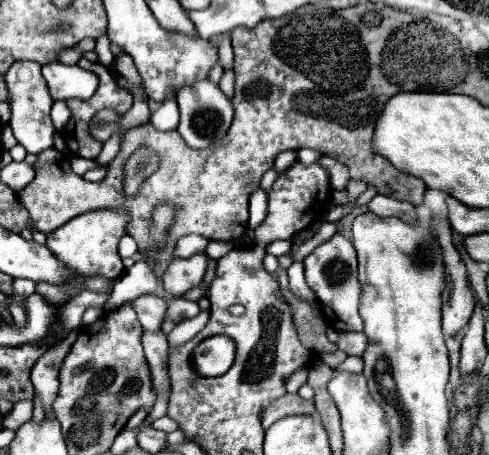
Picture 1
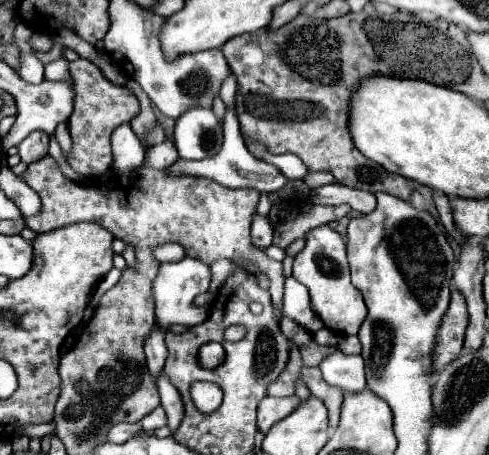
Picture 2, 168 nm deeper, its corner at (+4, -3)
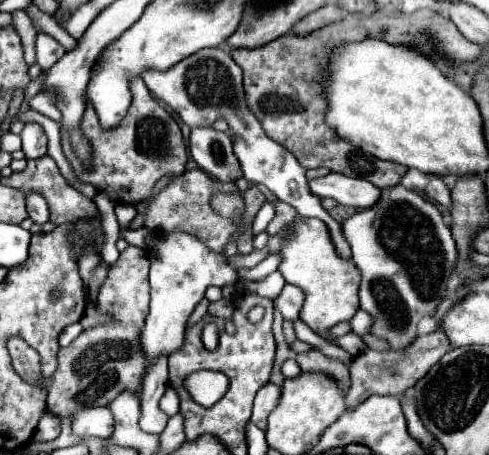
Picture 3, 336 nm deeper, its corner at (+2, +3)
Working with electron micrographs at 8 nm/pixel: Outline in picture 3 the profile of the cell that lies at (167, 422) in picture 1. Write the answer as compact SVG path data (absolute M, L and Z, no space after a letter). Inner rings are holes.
M168 386L164 396L160 398L160 410L164 410L168 416L178 414L178 394L176 394L176 390L172 386Z

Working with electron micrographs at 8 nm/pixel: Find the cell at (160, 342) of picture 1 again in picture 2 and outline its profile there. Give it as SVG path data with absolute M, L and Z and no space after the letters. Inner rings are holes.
M164 376L158 378L158 392L160 392L162 406L166 410L166 416L168 416L168 428L174 434L184 418L184 406L182 406L180 394L176 392L176 388L172 388L172 384L168 384L168 380Z

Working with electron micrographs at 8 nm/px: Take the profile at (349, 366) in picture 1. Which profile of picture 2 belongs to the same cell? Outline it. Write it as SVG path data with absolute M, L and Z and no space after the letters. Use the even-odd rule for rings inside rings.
M336 350L322 360L320 370L326 382L342 388L344 392L362 392L366 386L362 356L348 356Z

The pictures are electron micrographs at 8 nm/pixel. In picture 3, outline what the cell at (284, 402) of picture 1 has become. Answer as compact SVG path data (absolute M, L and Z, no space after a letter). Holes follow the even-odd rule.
M266 384L258 390L256 400L254 400L254 412L252 412L252 422L260 428L266 430L266 418L268 414L278 406L282 396L282 390L274 384Z

